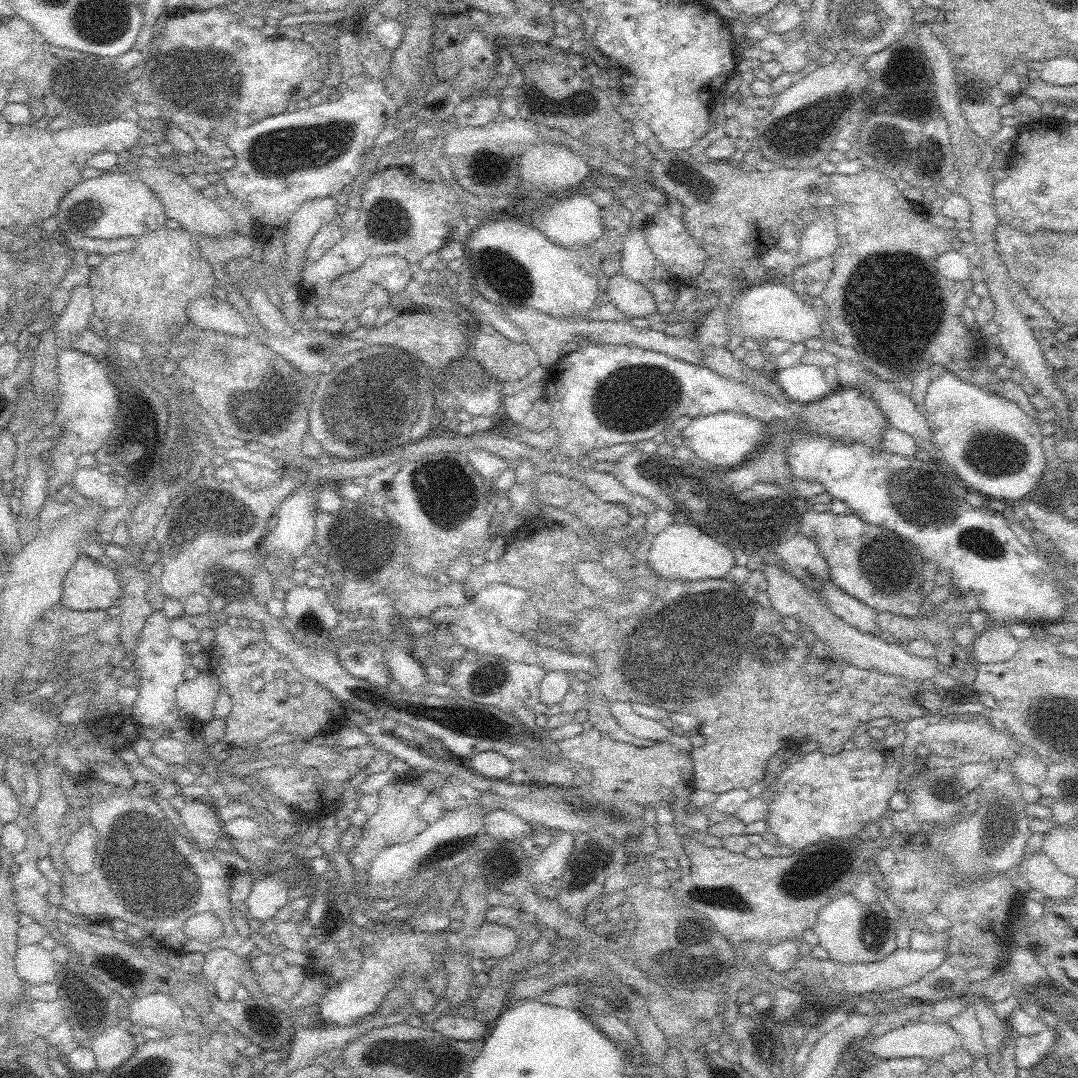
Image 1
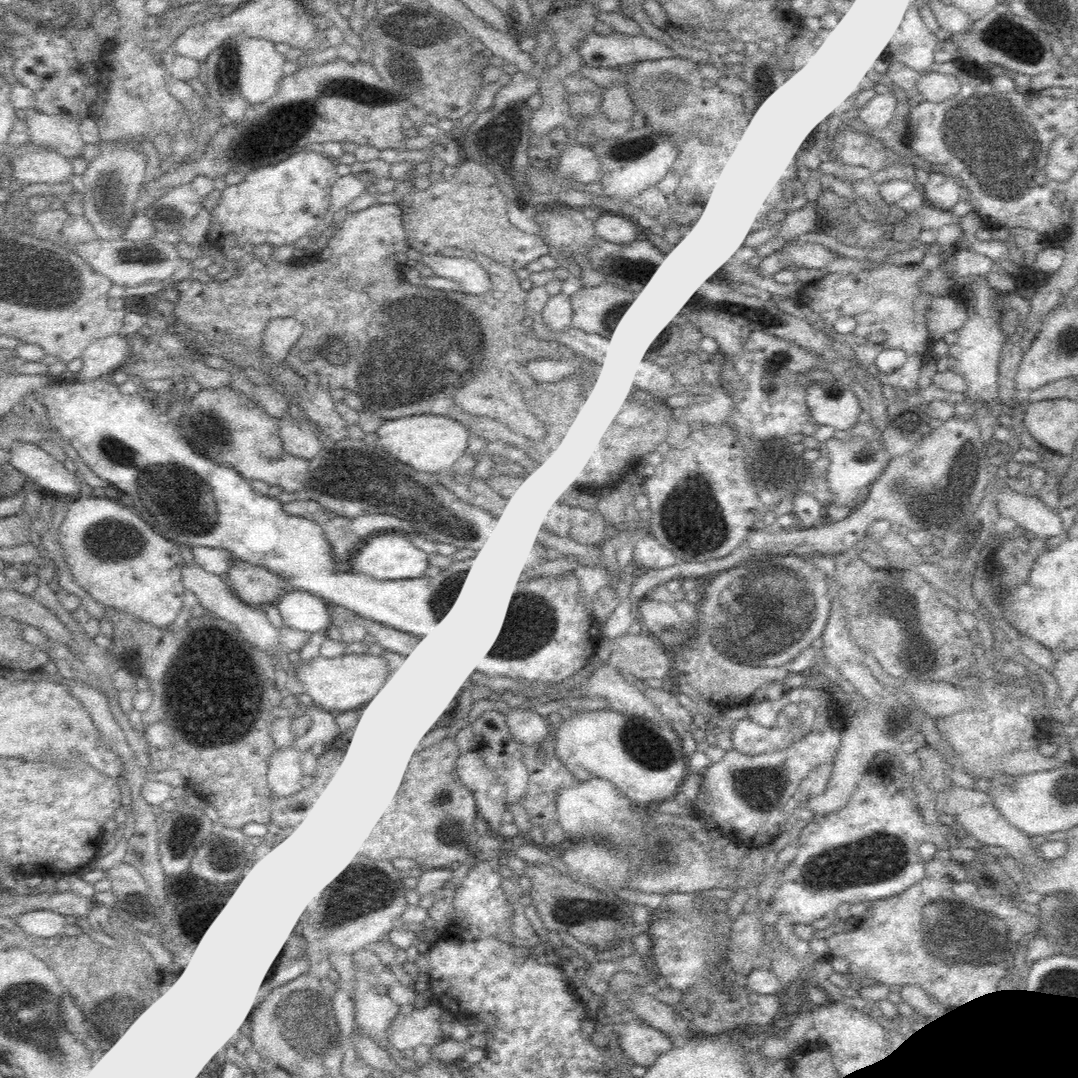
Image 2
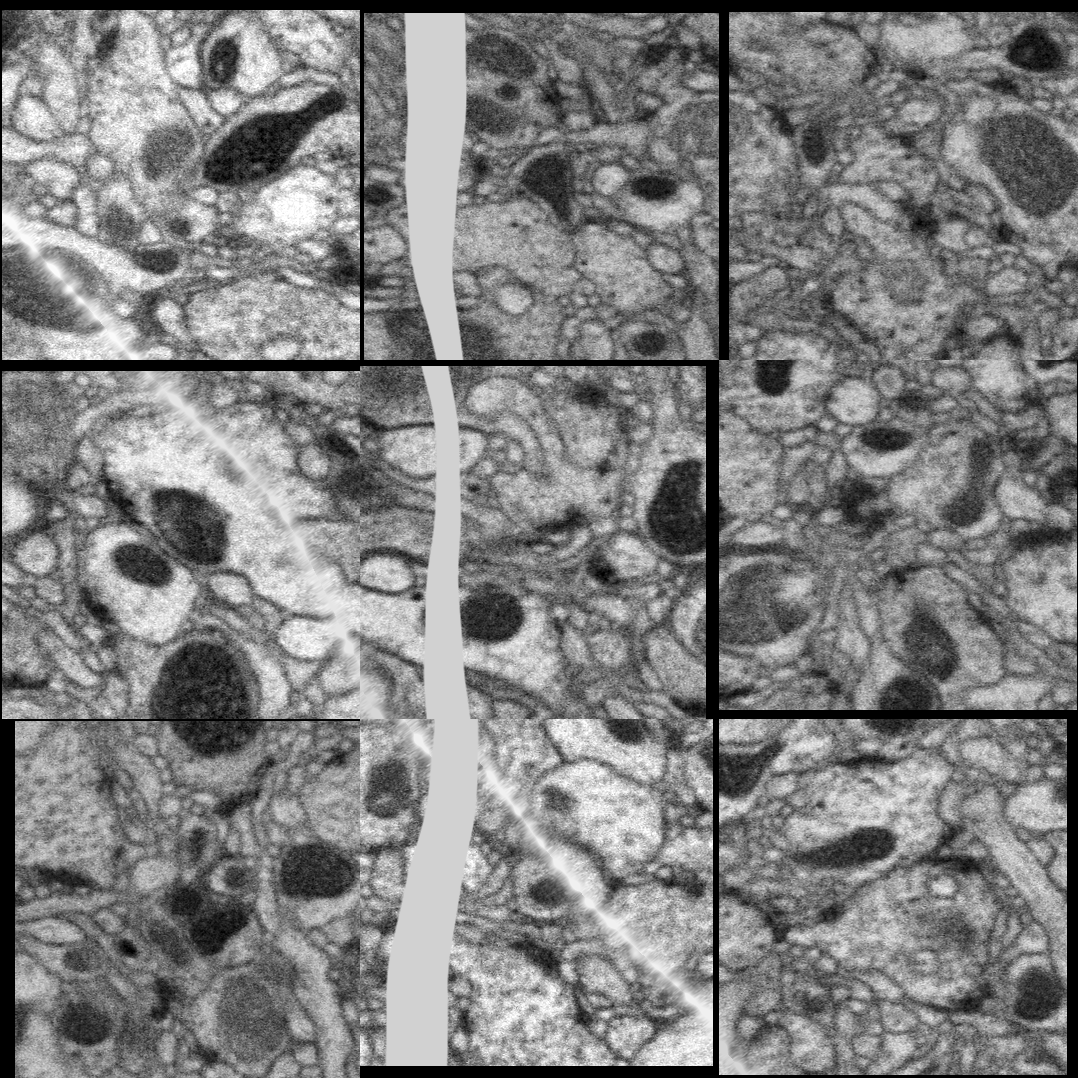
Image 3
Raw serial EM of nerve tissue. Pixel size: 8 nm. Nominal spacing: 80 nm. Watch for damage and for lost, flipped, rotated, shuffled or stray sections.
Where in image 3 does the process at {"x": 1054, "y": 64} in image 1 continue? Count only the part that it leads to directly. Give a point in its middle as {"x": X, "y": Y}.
{"x": 51, "y": 930}

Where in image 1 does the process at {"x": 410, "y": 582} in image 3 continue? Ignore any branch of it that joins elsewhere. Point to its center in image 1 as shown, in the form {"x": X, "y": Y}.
{"x": 724, "y": 438}

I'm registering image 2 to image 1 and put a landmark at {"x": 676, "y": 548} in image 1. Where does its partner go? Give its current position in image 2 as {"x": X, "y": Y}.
{"x": 432, "y": 452}

